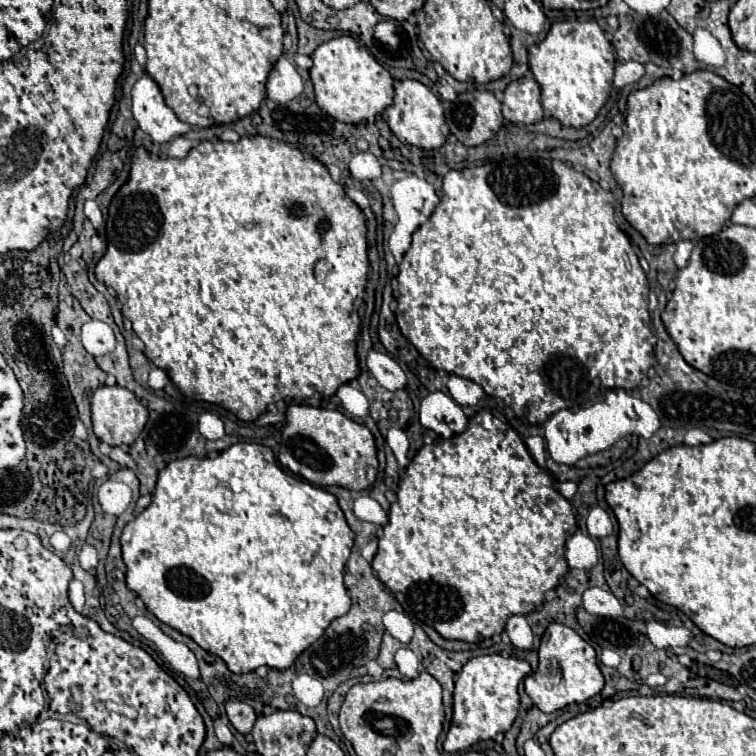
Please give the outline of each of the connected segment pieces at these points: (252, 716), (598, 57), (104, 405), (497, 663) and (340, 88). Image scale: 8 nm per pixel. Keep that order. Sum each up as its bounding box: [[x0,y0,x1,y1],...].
[[226,699,256,735],[528,21,614,127],[90,387,148,445],[444,653,530,753],[310,35,394,123]]

